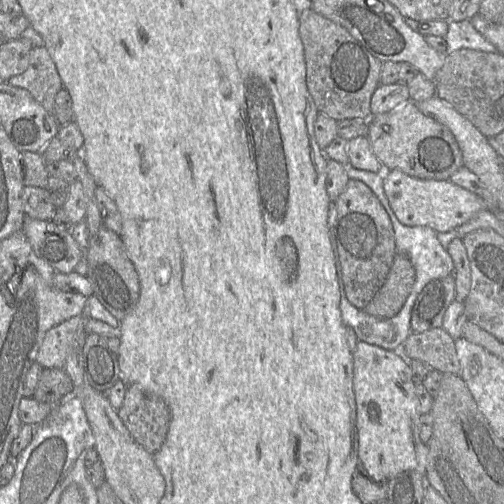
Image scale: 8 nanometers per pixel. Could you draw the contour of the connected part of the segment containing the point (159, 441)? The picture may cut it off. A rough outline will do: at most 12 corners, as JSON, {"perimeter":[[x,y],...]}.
{"perimeter":[[128,385],[118,415],[149,453],[163,445],[165,401]]}

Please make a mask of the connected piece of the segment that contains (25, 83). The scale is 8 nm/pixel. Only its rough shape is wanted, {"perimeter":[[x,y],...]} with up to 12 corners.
{"perimeter":[[45,46],[30,51],[27,69],[7,82],[29,91],[54,114],[63,85]]}

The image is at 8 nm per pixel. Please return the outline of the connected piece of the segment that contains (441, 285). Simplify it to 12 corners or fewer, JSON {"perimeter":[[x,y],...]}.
{"perimeter":[[455,277],[434,279],[419,293],[411,332],[442,326],[455,300]]}

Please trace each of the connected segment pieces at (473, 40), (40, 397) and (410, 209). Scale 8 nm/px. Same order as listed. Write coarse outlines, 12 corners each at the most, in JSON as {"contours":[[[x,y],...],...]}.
{"contours":[[[470,19],[449,21],[446,54],[463,48],[498,52]],[[64,369],[42,370],[32,397],[52,408],[73,395]],[[394,169],[383,187],[397,219],[437,233],[486,209],[449,180]]]}

